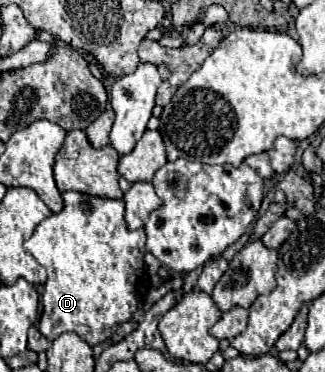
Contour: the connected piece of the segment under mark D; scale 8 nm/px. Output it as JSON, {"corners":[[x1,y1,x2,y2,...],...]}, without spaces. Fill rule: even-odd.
{"corners":[[66,191,64,209,44,219,34,235,24,243,24,249,48,271,48,281,42,293,42,317,38,323,40,333,54,341,64,331,74,331,90,347,110,339,118,325,132,319,142,303,142,287,148,287,148,275,144,269,146,233,128,231,124,219,124,203,120,199,102,199,84,195,78,191]]}

